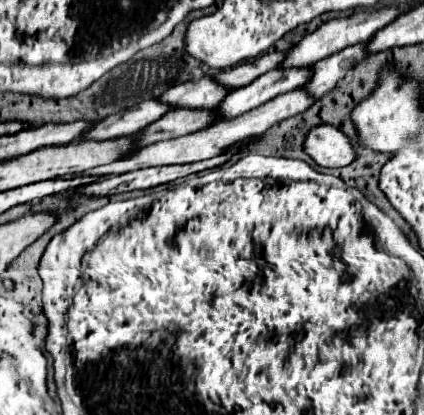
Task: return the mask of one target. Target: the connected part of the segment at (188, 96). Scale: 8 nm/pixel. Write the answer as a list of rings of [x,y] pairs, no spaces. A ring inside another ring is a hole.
[[[213,78],[189,80],[169,88],[159,100],[163,104],[171,104],[171,108],[215,108],[229,90],[217,84]]]

